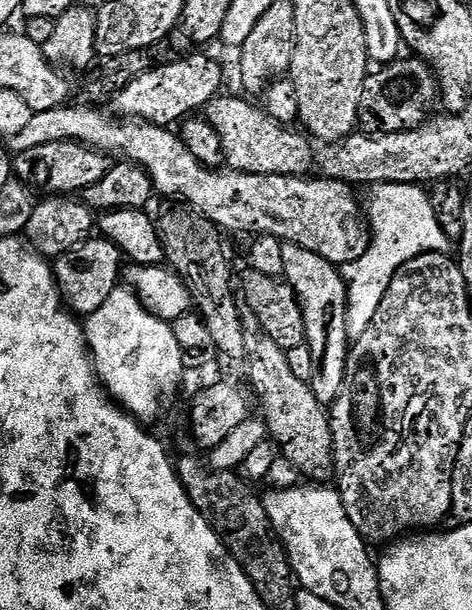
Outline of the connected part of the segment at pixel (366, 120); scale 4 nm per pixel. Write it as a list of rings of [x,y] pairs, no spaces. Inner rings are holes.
[[[403,56],[368,73],[359,105],[359,126],[365,134],[392,134],[424,126],[436,113],[439,81],[429,63],[418,56]],[[436,106],[436,110],[435,110]]]

